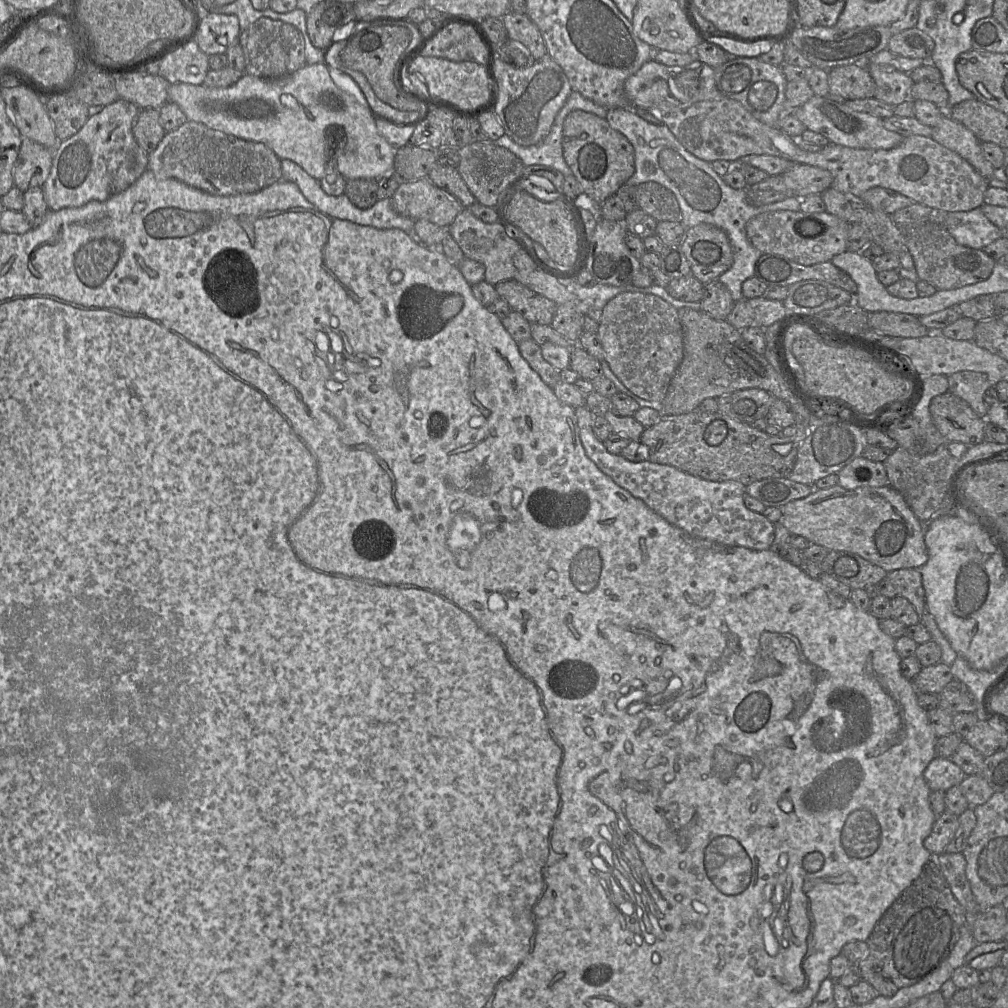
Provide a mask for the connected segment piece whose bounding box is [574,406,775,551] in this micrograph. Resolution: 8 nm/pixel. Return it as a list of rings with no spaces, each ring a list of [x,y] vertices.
[[[586,407],[574,409],[580,441],[586,456],[618,486],[626,489],[634,497],[642,500],[649,508],[662,516],[672,525],[684,530],[695,537],[714,541],[728,546],[742,547],[750,550],[764,551],[772,548],[774,541],[775,524],[769,521],[763,514],[748,509],[744,504],[745,485],[738,481],[710,481],[684,472],[674,466],[659,464],[649,459],[633,462],[620,454],[612,454],[607,451],[592,430],[594,416]]]

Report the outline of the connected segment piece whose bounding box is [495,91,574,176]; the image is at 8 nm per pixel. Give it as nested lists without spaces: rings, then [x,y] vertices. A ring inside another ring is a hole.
[[[572,91],[556,115],[550,132],[541,143],[523,147],[514,143],[507,135],[498,138],[495,143],[514,153],[520,158],[524,166],[545,165],[560,171],[564,176],[573,175],[564,159],[562,146],[563,124],[568,115],[566,114],[566,107],[573,95]]]

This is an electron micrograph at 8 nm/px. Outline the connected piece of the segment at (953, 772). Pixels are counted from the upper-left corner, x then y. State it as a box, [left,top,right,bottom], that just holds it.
[924,757,966,791]

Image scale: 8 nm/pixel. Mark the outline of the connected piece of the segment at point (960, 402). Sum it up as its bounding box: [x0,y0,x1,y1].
[929,392,986,447]

